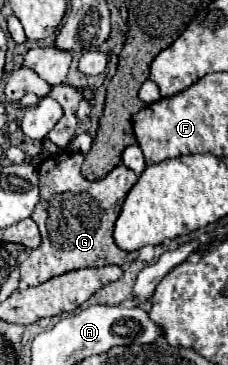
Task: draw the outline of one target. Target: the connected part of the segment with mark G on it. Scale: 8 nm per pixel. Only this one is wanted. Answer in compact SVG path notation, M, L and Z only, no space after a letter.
M64 151L46 157L38 165L40 201L32 219L40 227L42 243L20 263L20 279L30 287L82 267L122 267L128 261L128 253L114 243L112 233L122 203L138 179L132 169L118 165L104 179L88 181L80 175L80 165L84 160L84 155L78 151Z

